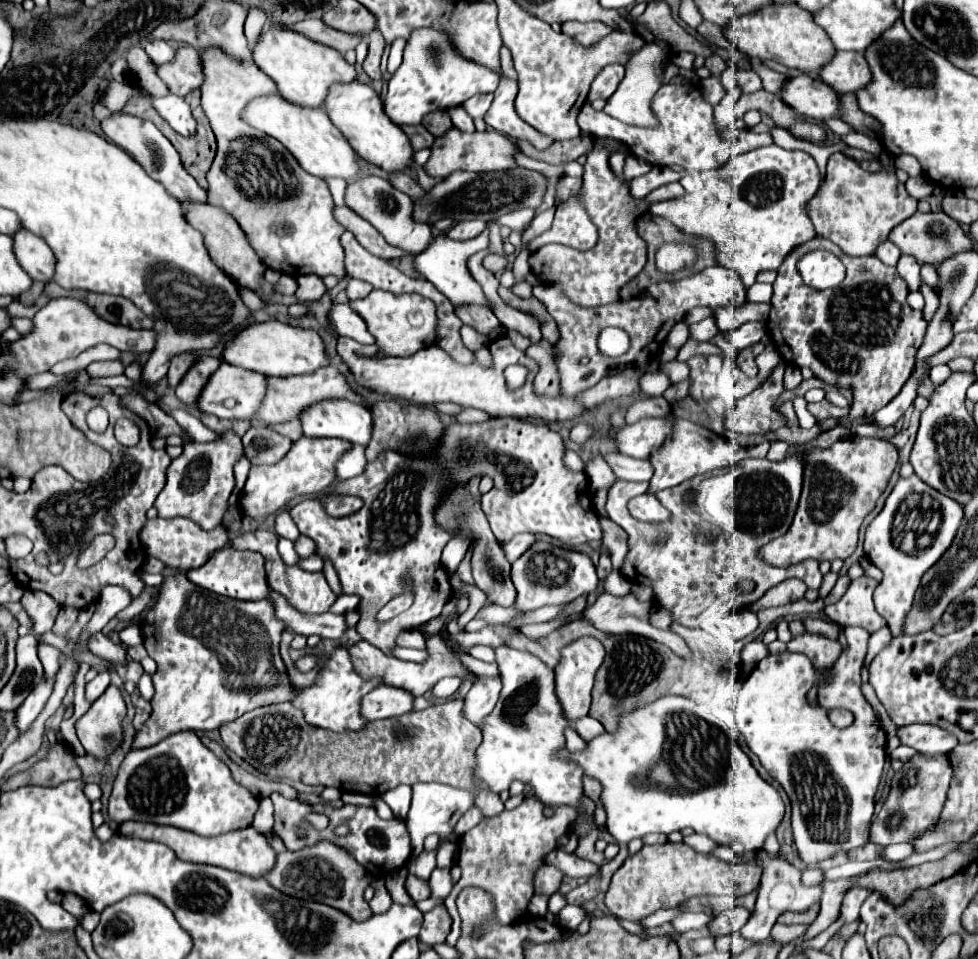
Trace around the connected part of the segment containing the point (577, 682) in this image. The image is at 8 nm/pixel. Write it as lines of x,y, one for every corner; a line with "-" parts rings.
589,636
573,641
571,645
561,649
561,659
555,667
555,693
561,701
561,707
563,707
567,717
577,719
577,717
583,717
589,713
591,689
595,683
595,671
603,663
603,657
605,657
603,645
597,639

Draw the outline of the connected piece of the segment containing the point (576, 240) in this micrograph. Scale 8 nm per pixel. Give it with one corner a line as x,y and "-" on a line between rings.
571,195
563,201
555,211
553,227
533,239
529,244
529,251
535,252
546,245
546,242
559,243
577,250
590,250
597,243
597,227
591,223
587,209
583,207
581,195

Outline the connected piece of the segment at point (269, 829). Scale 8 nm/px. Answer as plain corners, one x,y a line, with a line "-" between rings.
263,797
259,803
255,821
253,821
253,829
257,829
263,835
269,835
269,833
273,833
273,821
275,821
273,819
273,803
269,797

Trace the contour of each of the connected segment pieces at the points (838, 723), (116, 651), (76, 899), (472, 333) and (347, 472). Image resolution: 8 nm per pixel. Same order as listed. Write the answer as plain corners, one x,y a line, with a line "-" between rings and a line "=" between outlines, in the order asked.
832,710
828,713
829,719
838,728
848,727
853,720
852,713
850,712
836,712
=
97,633
91,637
89,641
89,649
93,655
107,659
109,663
125,663
125,653
127,649
123,645
113,643
109,637
105,637
103,633
=
67,893
61,901
61,905
75,917
83,917
87,913
87,905
85,901
79,897
79,895
73,895
73,893
=
463,325
463,327
459,329
459,333
461,333
461,339
463,339
465,347
471,349
471,351
475,351
475,349
479,349
479,347
485,347
485,345
489,343
489,337
479,335
475,329
471,329
471,327
467,327
467,325
=
353,445
351,451
347,451
347,453
337,461
337,465
335,465
337,479
339,479
339,481
345,481
345,479
351,479
351,477
363,475
365,465
367,465
365,449
363,449
361,445

